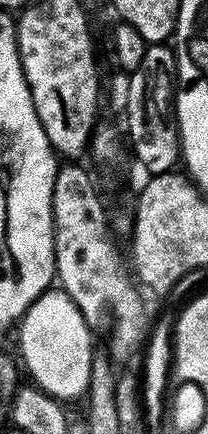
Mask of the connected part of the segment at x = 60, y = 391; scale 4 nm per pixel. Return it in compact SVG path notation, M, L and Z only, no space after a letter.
M49 290L46 292L43 292L43 294L41 294L41 296L39 296L39 298L36 300L34 308L35 310L29 310L25 312L22 319L19 321L19 324L18 324L18 329L20 328L20 356L21 356L21 357L19 356L19 359L22 361L22 364L23 364L22 359L24 359L24 364L26 367L28 367L29 374L32 375L34 379L36 379L36 380L33 380L35 387L39 388L41 392L46 392L48 393L49 396L55 396L56 399L61 402L67 402L67 400L76 400L79 398L79 396L81 399L81 397L83 397L85 393L87 393L88 383L90 382L90 366L92 365L92 357L94 355L94 349L92 349L92 336L94 336L93 329L89 328L88 323L86 322L86 318L82 318L82 310L78 310L78 306L74 306L74 302L72 301L72 299L68 297L65 294L65 292L63 292L63 290Z

